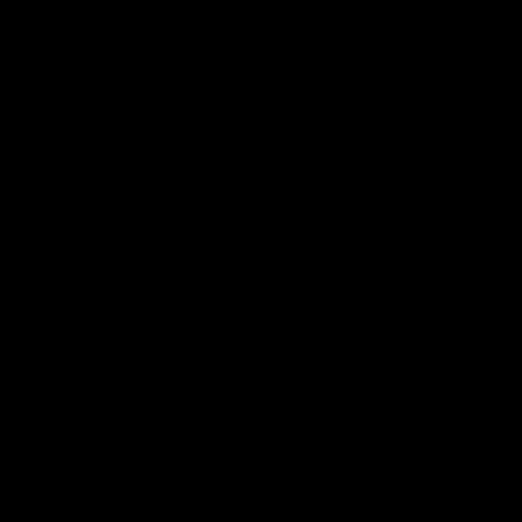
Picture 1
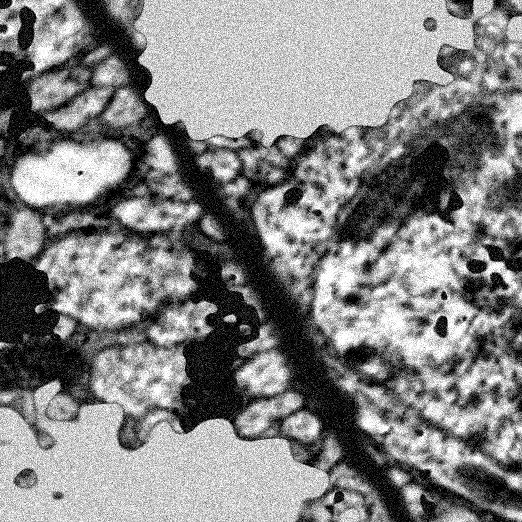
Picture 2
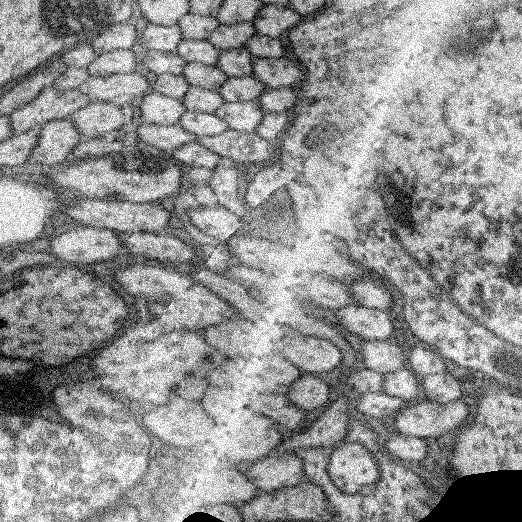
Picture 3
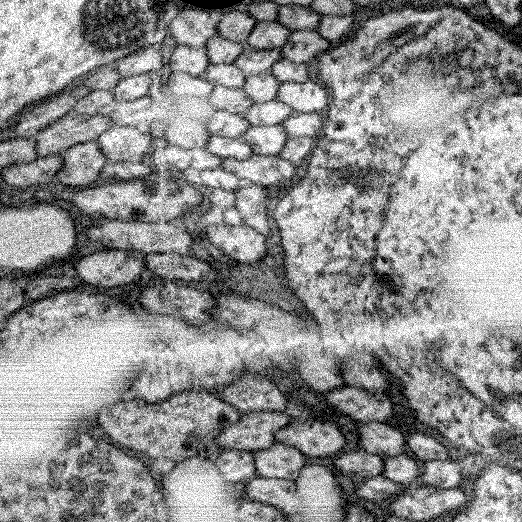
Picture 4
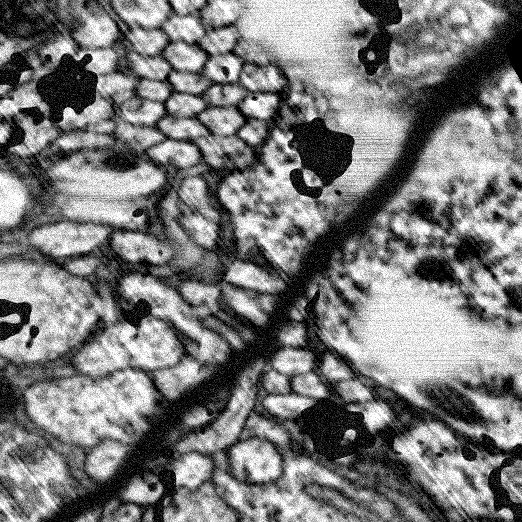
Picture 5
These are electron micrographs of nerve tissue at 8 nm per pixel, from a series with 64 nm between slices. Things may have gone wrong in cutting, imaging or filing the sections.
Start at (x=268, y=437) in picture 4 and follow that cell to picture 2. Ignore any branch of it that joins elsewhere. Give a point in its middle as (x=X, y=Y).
(x=268, y=374)

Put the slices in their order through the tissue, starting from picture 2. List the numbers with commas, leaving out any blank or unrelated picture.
2, 5, 3, 4

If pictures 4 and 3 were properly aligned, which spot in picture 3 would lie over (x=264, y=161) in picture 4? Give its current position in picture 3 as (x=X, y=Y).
(x=232, y=138)

